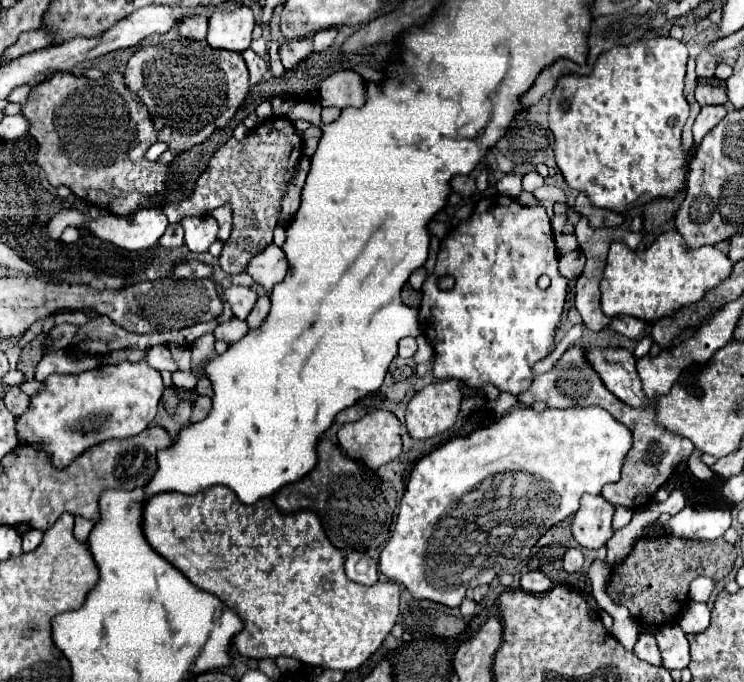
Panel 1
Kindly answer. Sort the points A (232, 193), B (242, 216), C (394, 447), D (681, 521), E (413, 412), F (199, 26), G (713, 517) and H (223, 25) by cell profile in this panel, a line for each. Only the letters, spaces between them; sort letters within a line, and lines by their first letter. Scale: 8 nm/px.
A B
C
D G
E
F
H

